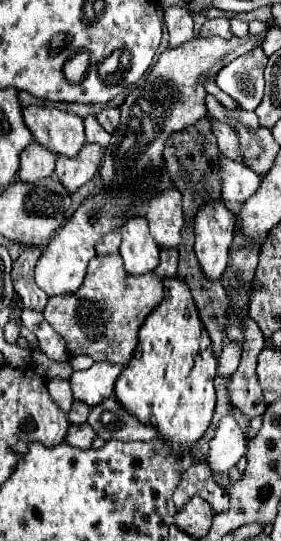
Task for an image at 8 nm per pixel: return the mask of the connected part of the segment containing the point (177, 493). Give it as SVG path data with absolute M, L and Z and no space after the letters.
M206 463L192 465L182 473L182 477L174 489L174 503L180 509L196 495L202 497L204 501L208 501L210 507L214 509L214 513L224 513L224 509L230 507L230 495L226 493L226 489L220 489L214 483L214 477Z

